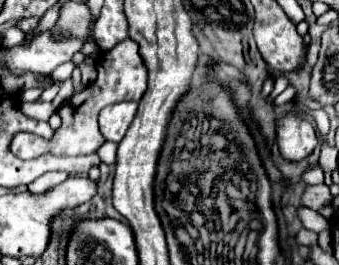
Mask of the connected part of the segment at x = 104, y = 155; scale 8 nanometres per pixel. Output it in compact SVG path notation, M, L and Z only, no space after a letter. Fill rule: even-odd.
M104 142L98 150L98 156L102 158L104 164L108 166L114 166L116 164L116 144L114 142Z

